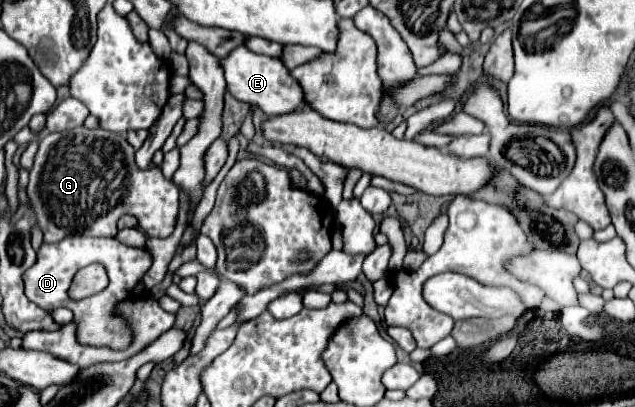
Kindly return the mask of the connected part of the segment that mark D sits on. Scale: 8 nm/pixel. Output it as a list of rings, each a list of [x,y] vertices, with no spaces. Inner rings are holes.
[[[72,236],[64,238],[56,244],[42,244],[38,250],[38,260],[32,268],[24,272],[24,284],[26,284],[26,296],[34,304],[38,304],[44,310],[54,310],[58,306],[66,306],[74,312],[74,320],[78,322],[78,340],[86,346],[110,346],[110,348],[124,348],[130,344],[132,334],[126,326],[126,322],[116,314],[116,306],[132,296],[132,288],[144,272],[150,268],[152,258],[144,248],[132,248],[116,238],[92,238],[92,236]],[[92,262],[100,262],[108,272],[108,286],[100,290],[98,294],[92,294],[82,300],[72,300],[68,296],[70,282],[74,274],[80,270],[80,266],[88,266]]]

